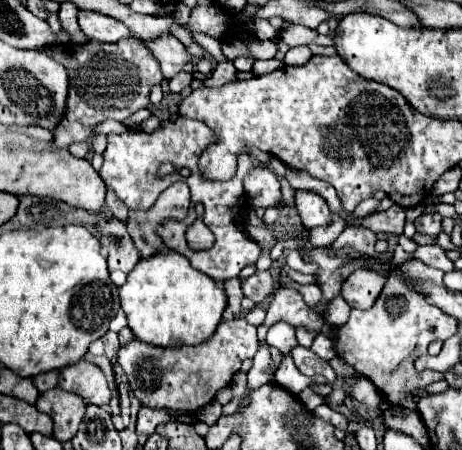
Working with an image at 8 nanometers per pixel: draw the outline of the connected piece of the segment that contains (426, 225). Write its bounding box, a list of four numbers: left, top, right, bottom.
[414,213,442,237]

